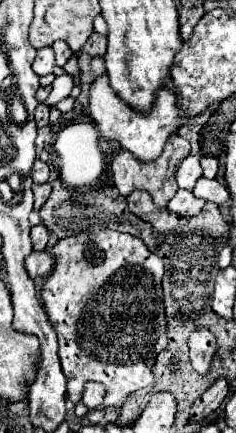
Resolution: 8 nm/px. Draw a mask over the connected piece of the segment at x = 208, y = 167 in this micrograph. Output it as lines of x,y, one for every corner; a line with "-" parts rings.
201,156
201,168
205,178
215,178
219,172
219,162
213,156

